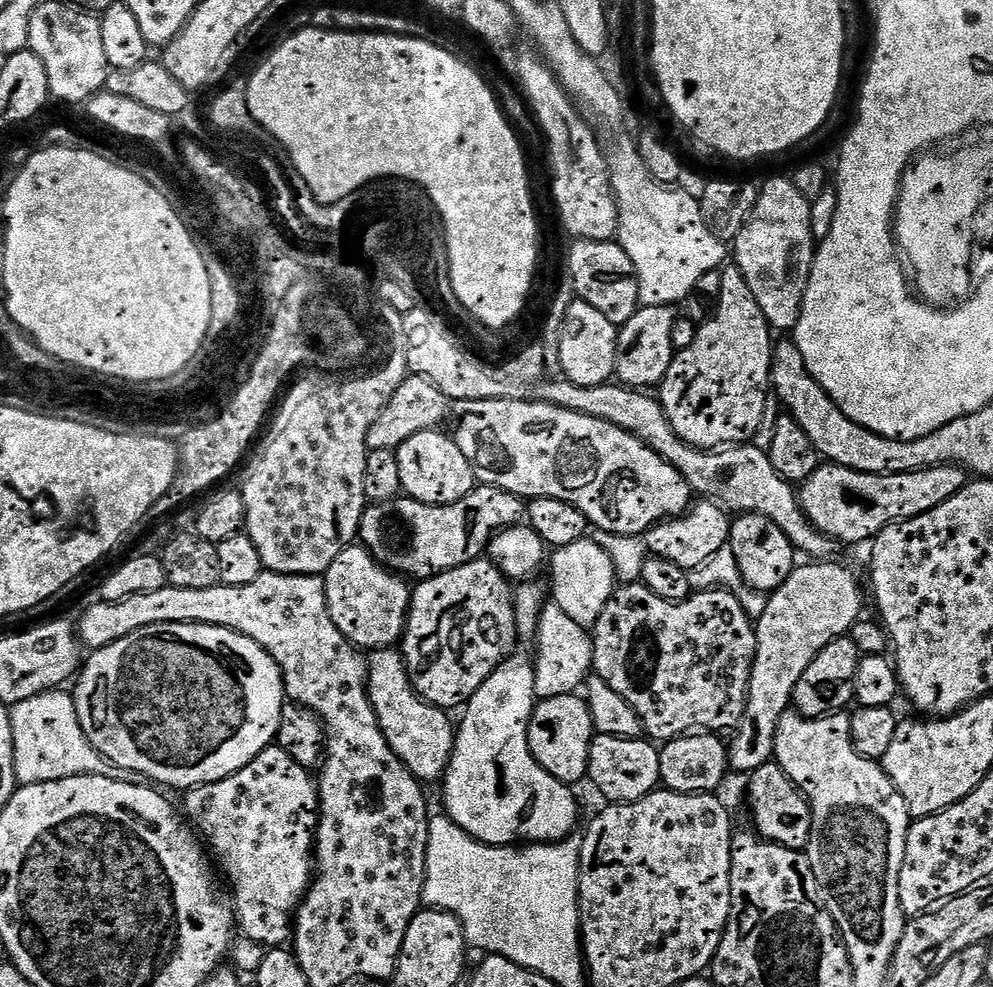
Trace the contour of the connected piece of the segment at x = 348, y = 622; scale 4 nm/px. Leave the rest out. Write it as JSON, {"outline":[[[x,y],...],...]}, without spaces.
{"outline":[[[363,546],[342,550],[342,554],[330,562],[323,577],[330,618],[334,618],[334,626],[338,626],[357,649],[391,648],[401,643],[404,623],[408,620],[408,603],[412,600],[405,577],[379,564]]]}

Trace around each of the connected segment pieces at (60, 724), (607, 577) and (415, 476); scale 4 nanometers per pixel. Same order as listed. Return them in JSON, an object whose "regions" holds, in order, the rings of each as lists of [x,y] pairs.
{"regions":[[[[53,690],[43,692],[26,702],[11,705],[12,737],[14,738],[14,766],[16,779],[21,785],[54,782],[62,778],[75,776],[105,776],[130,786],[142,786],[144,777],[134,770],[120,768],[101,754],[84,737],[82,726],[78,722],[76,698],[71,691]]],[[[583,538],[580,541],[572,542],[568,546],[555,549],[550,556],[550,568],[552,564],[552,588],[550,584],[551,603],[562,606],[562,610],[572,621],[578,622],[578,626],[586,629],[593,629],[602,614],[604,604],[612,597],[618,581],[614,566],[611,564],[610,556],[602,546],[598,546],[590,538]]],[[[443,430],[422,431],[414,434],[395,450],[398,458],[398,474],[402,478],[405,496],[434,506],[446,506],[466,498],[478,486],[472,463],[458,450],[455,439]]]]}

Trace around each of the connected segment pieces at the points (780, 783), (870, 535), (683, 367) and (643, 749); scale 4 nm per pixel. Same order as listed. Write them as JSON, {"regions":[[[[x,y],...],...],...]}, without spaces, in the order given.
{"regions":[[[[769,762],[747,777],[748,808],[752,811],[752,824],[763,839],[773,844],[784,844],[797,850],[807,849],[812,829],[812,811],[808,799],[790,782],[779,764]]],[[[824,462],[810,474],[808,480],[799,485],[798,495],[800,509],[804,511],[806,518],[822,534],[826,534],[841,545],[860,544],[863,540],[865,542],[875,540],[876,535],[888,524],[896,524],[900,520],[909,520],[934,510],[934,506],[942,506],[942,502],[946,502],[946,498],[954,498],[954,494],[958,494],[958,490],[962,490],[965,484],[969,483],[969,480],[969,473],[954,464],[923,468],[917,472],[907,472],[906,474],[883,476],[882,474],[866,474]]],[[[728,267],[720,272],[720,294],[714,304],[716,313],[712,320],[711,316],[705,319],[696,329],[694,342],[673,355],[670,370],[666,370],[666,378],[658,386],[658,399],[670,426],[674,426],[674,434],[690,446],[701,449],[715,450],[751,441],[770,408],[768,396],[770,400],[774,332],[769,328],[766,314],[762,314],[762,306],[758,306],[742,270]]],[[[593,735],[588,759],[587,779],[614,804],[629,804],[657,791],[660,784],[660,754],[655,743],[647,739],[627,740],[613,736]]]]}

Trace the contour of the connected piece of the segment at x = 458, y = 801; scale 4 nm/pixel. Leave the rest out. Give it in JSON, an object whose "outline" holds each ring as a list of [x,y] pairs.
{"outline":[[[521,650],[513,651],[512,655],[507,656],[507,658],[505,658],[503,660],[503,662],[501,664],[499,664],[499,666],[496,667],[496,669],[494,670],[494,674],[490,674],[490,678],[486,678],[486,682],[484,683],[484,685],[481,686],[481,688],[479,688],[479,690],[476,691],[471,696],[470,699],[468,699],[467,705],[463,709],[463,712],[465,711],[464,717],[461,718],[460,724],[459,724],[459,720],[458,720],[458,727],[455,729],[455,732],[454,732],[454,743],[452,746],[452,757],[450,758],[450,762],[448,763],[447,770],[444,771],[443,777],[442,777],[442,785],[444,784],[444,808],[443,808],[443,811],[458,826],[462,826],[462,830],[466,830],[466,834],[470,834],[471,836],[473,836],[473,838],[475,838],[475,840],[481,840],[483,842],[483,844],[499,844],[501,846],[512,846],[512,845],[515,845],[517,842],[520,842],[520,841],[516,841],[516,840],[528,840],[528,841],[524,841],[524,842],[555,842],[557,840],[566,840],[566,839],[568,839],[569,836],[573,835],[573,833],[575,833],[577,831],[577,828],[576,828],[576,796],[574,793],[572,793],[575,791],[573,791],[573,789],[571,787],[569,787],[569,785],[561,782],[561,780],[559,780],[558,778],[554,778],[553,776],[551,776],[551,774],[548,771],[546,771],[546,769],[544,769],[544,767],[542,765],[540,765],[540,763],[538,763],[536,761],[536,759],[534,758],[534,754],[532,753],[532,751],[530,750],[530,746],[528,745],[528,723],[530,722],[530,718],[532,717],[532,711],[534,711],[534,709],[536,709],[536,706],[538,703],[538,697],[536,695],[536,687],[534,686],[534,674],[536,673],[536,665],[534,663],[533,657],[531,655],[529,655],[529,653],[527,656],[526,653],[520,652],[520,651]]]}

